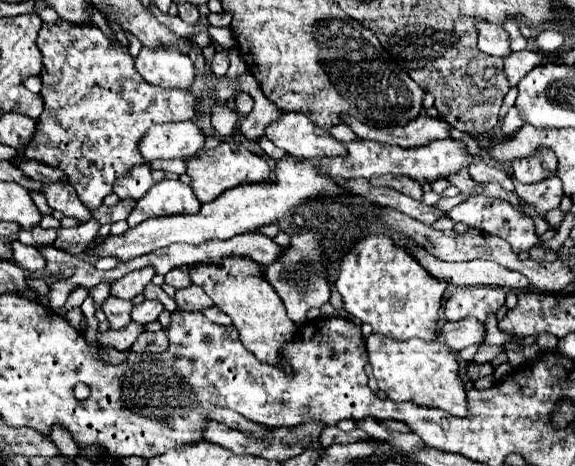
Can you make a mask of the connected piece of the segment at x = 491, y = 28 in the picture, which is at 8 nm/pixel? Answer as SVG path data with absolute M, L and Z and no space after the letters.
M476 19L474 27L476 27L476 33L478 33L478 49L482 53L498 55L498 57L504 57L504 55L510 53L508 33L500 25Z

